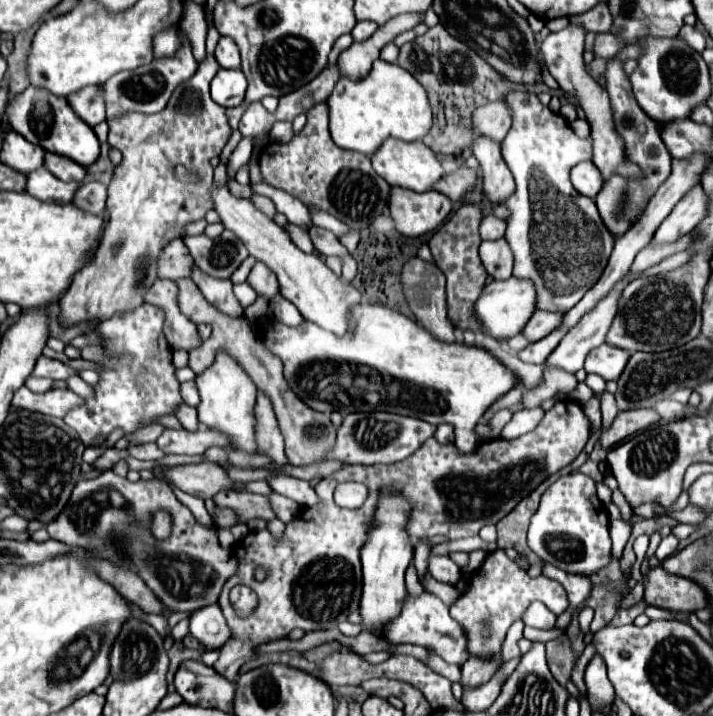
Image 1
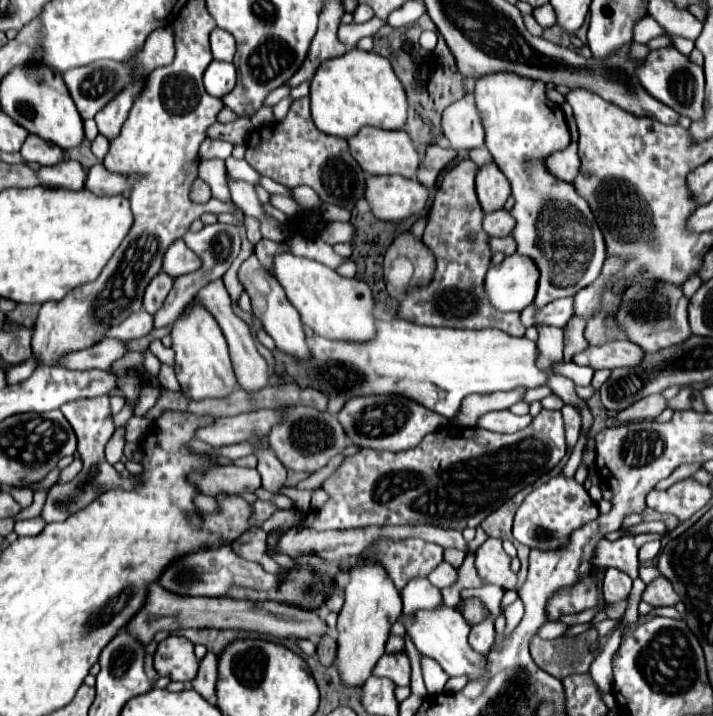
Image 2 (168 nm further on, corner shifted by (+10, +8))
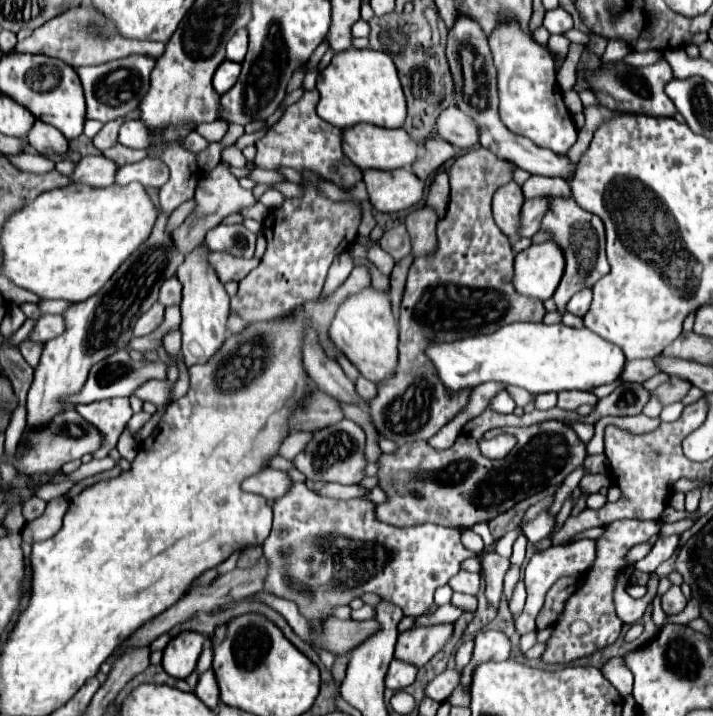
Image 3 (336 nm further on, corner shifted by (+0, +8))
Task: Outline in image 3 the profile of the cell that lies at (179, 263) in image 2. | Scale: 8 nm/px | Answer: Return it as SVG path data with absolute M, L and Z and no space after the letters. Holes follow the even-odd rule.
M209 252L207 254L207 262L211 264L211 268L217 272L219 280L225 284L225 282L239 282L241 278L245 278L257 264L259 260L257 258L237 258L237 256L231 256L231 254L225 254L225 252Z

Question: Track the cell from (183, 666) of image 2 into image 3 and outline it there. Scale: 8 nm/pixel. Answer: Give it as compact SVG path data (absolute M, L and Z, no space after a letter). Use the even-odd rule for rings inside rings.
M181 632L163 650L163 668L173 678L187 678L199 660L205 636L197 632Z

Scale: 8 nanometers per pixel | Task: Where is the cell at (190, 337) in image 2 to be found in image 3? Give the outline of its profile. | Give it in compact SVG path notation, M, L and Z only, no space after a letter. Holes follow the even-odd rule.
M199 246L185 256L183 266L177 270L177 278L183 284L183 302L181 302L181 334L183 334L183 356L185 364L205 364L215 356L215 352L227 340L227 318L229 318L229 296L219 282L217 274L207 264L207 246Z

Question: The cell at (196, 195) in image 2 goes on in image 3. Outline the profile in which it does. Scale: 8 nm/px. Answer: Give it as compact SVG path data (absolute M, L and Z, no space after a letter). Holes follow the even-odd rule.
M187 200L187 202L183 202L173 214L171 214L171 218L169 218L169 224L167 224L167 230L169 232L173 232L191 212L193 212L193 208L195 208L195 200Z

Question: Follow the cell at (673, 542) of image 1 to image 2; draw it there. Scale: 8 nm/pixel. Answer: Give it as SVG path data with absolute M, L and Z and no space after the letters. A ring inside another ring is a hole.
M647 542L647 544L639 550L639 562L645 564L645 562L653 560L653 558L659 554L659 548L661 548L659 542Z

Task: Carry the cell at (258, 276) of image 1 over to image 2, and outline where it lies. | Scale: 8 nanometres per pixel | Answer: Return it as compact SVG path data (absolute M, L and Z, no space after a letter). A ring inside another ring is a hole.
M251 254L239 266L239 280L241 280L245 292L251 296L251 306L253 306L255 318L263 324L265 332L275 340L277 350L281 350L281 352L285 352L289 356L295 356L299 360L309 360L311 358L311 352L309 352L309 346L307 346L307 340L305 340L307 336L305 336L305 330L303 330L303 322L299 318L299 312L287 300L287 296L285 296L281 284L277 282L277 278L273 278L267 272L261 270L259 260L257 260L255 254Z

